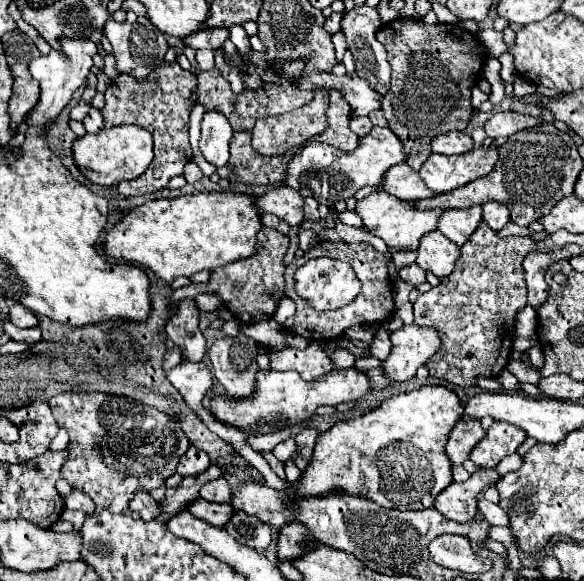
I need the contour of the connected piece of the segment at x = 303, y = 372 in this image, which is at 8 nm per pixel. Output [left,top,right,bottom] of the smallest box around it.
[270,341,336,381]

